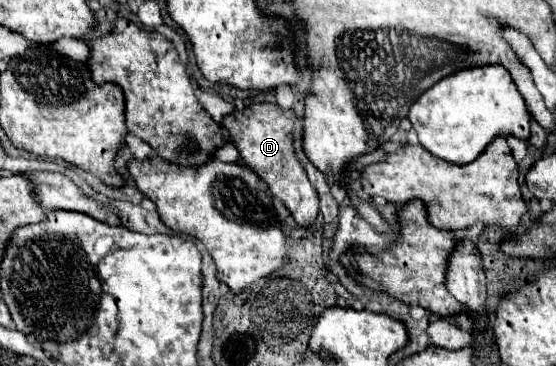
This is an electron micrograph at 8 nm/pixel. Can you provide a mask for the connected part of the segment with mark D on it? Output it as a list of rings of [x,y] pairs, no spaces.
[[[251,103],[243,111],[233,111],[223,117],[223,127],[229,133],[231,143],[237,147],[241,155],[241,163],[253,169],[273,193],[275,199],[281,199],[289,209],[291,217],[301,227],[309,227],[319,215],[319,199],[315,187],[309,183],[301,163],[295,157],[291,129],[295,123],[295,113],[289,109],[281,109],[273,103]]]

